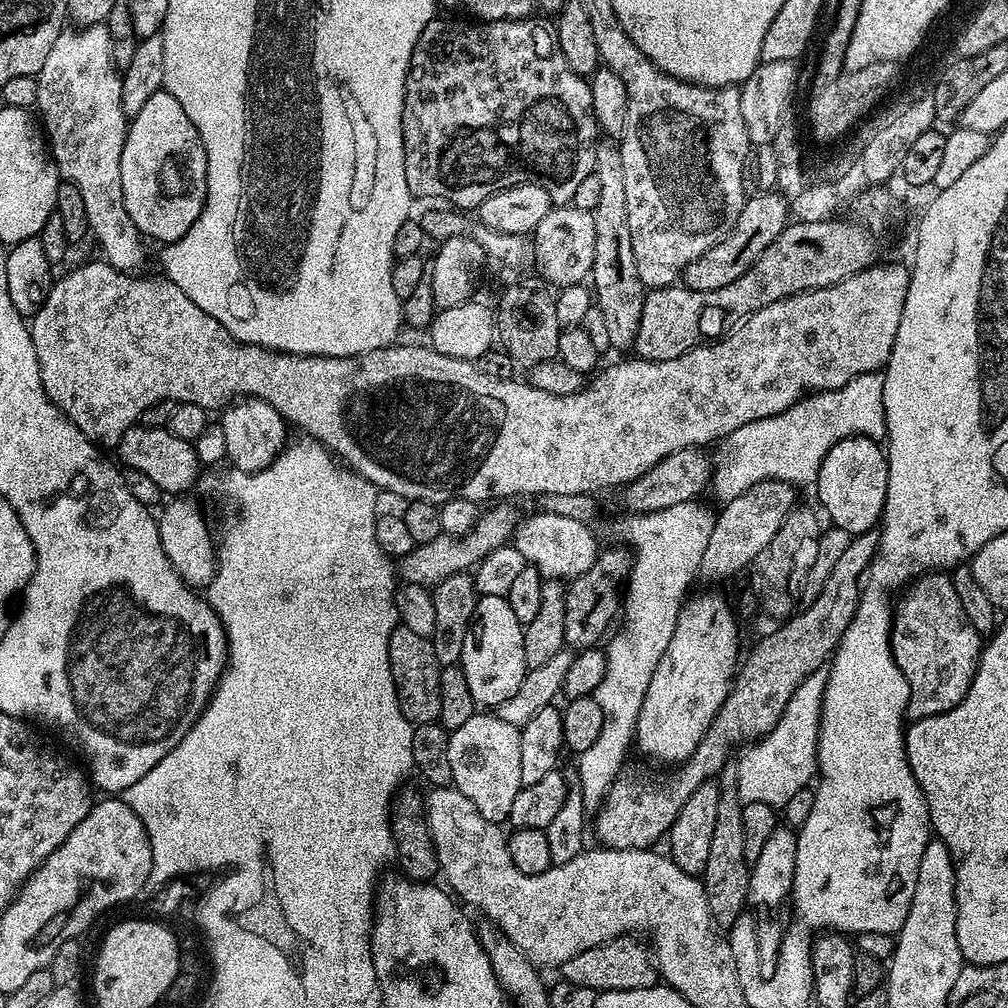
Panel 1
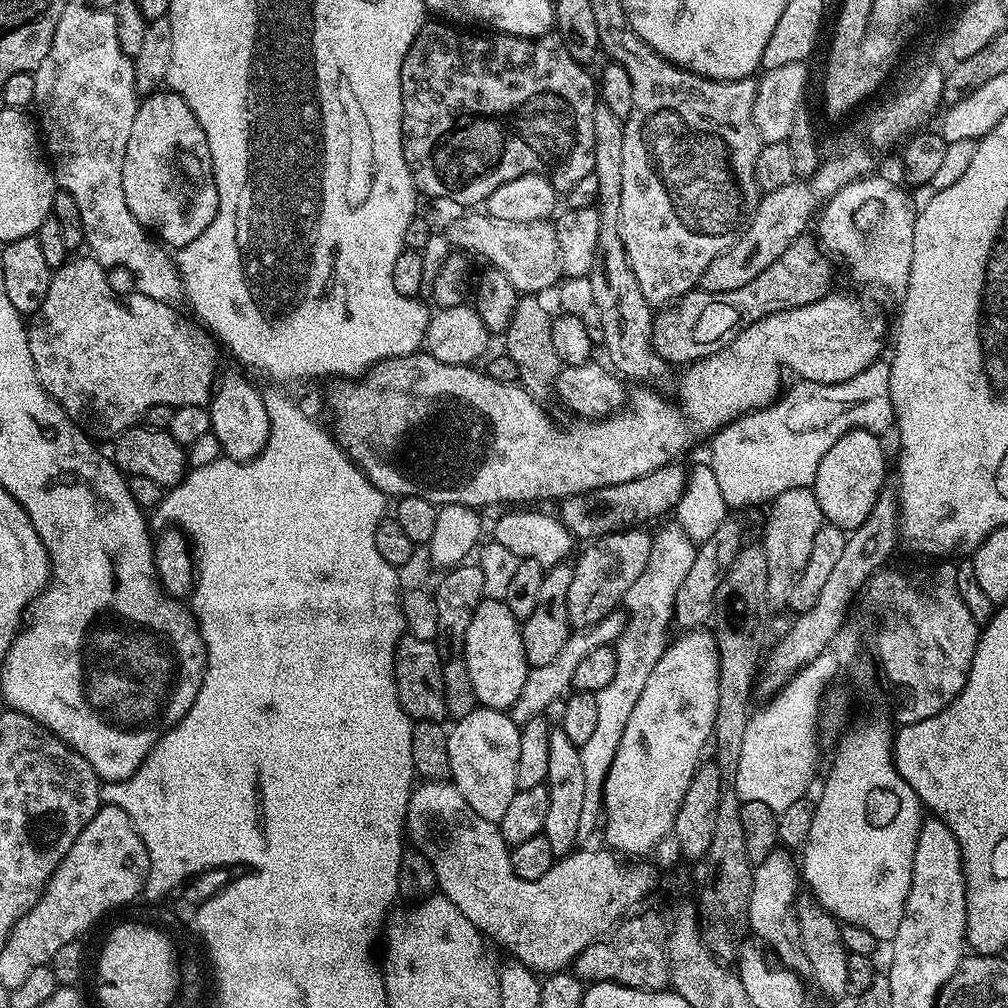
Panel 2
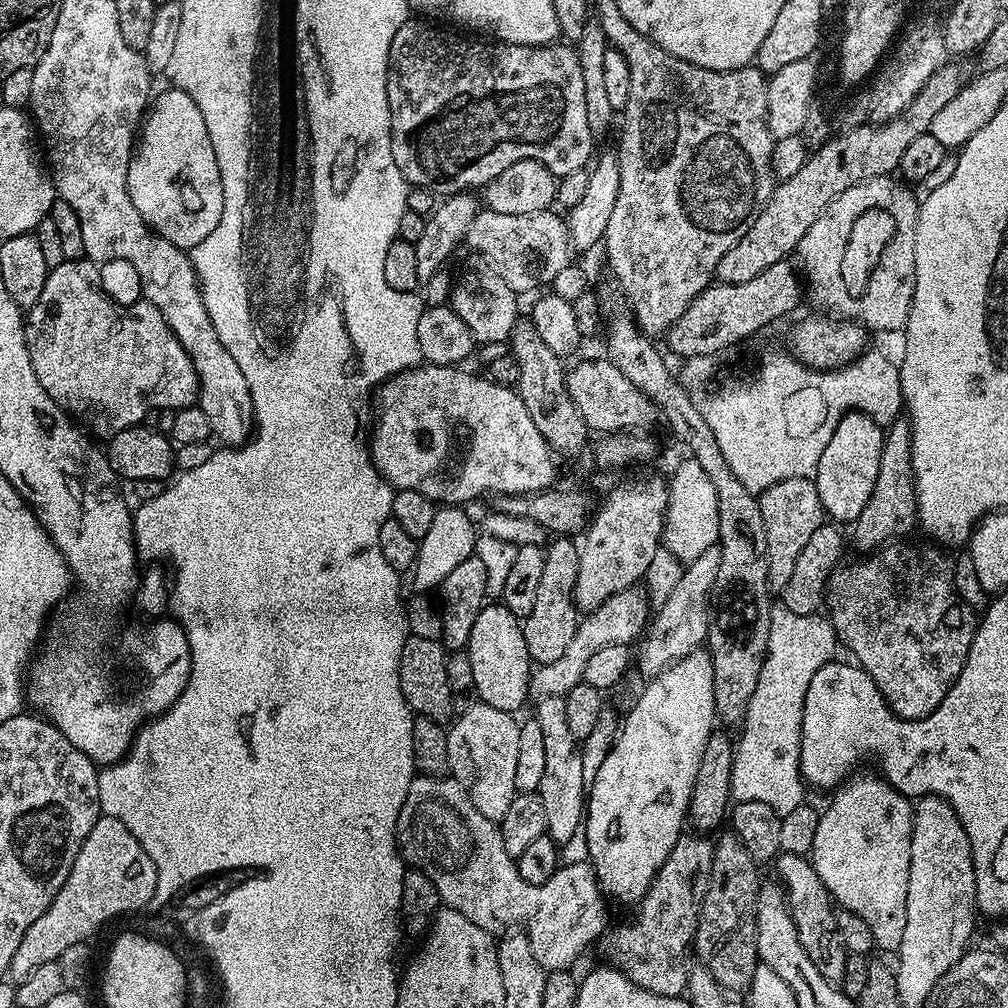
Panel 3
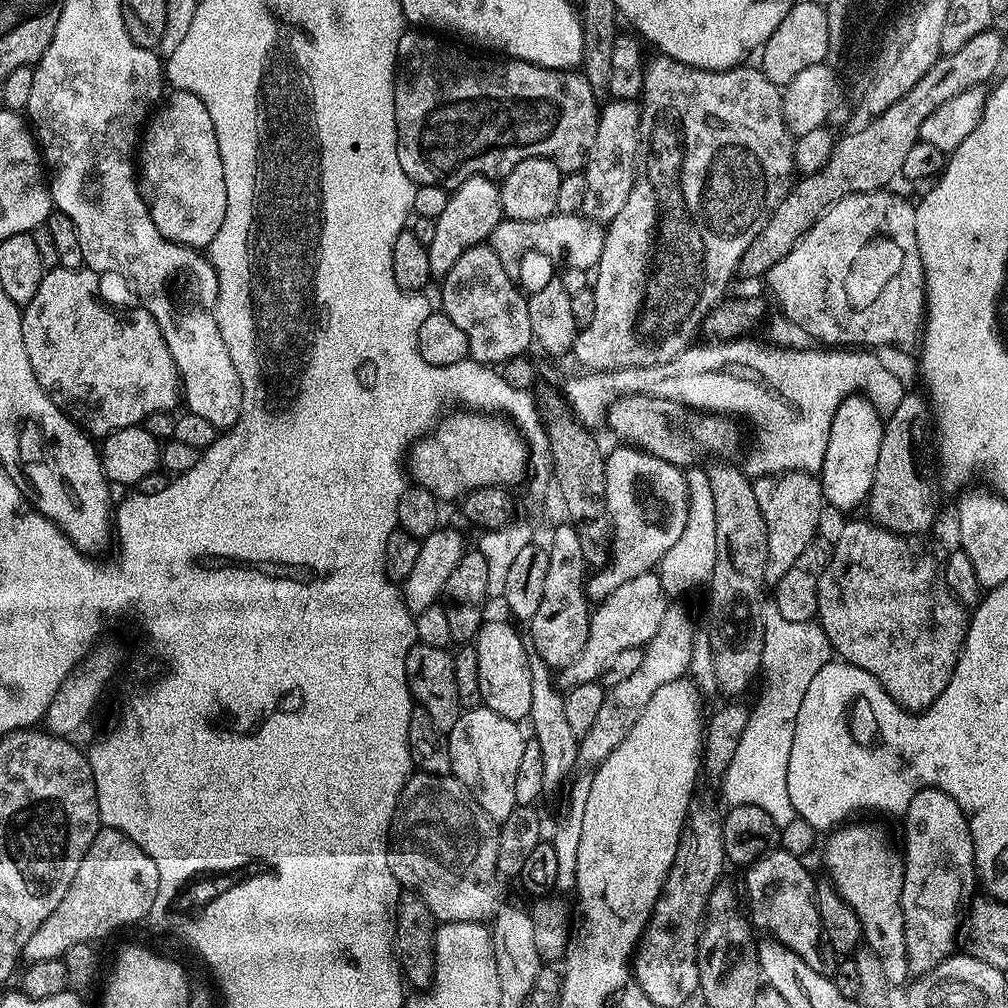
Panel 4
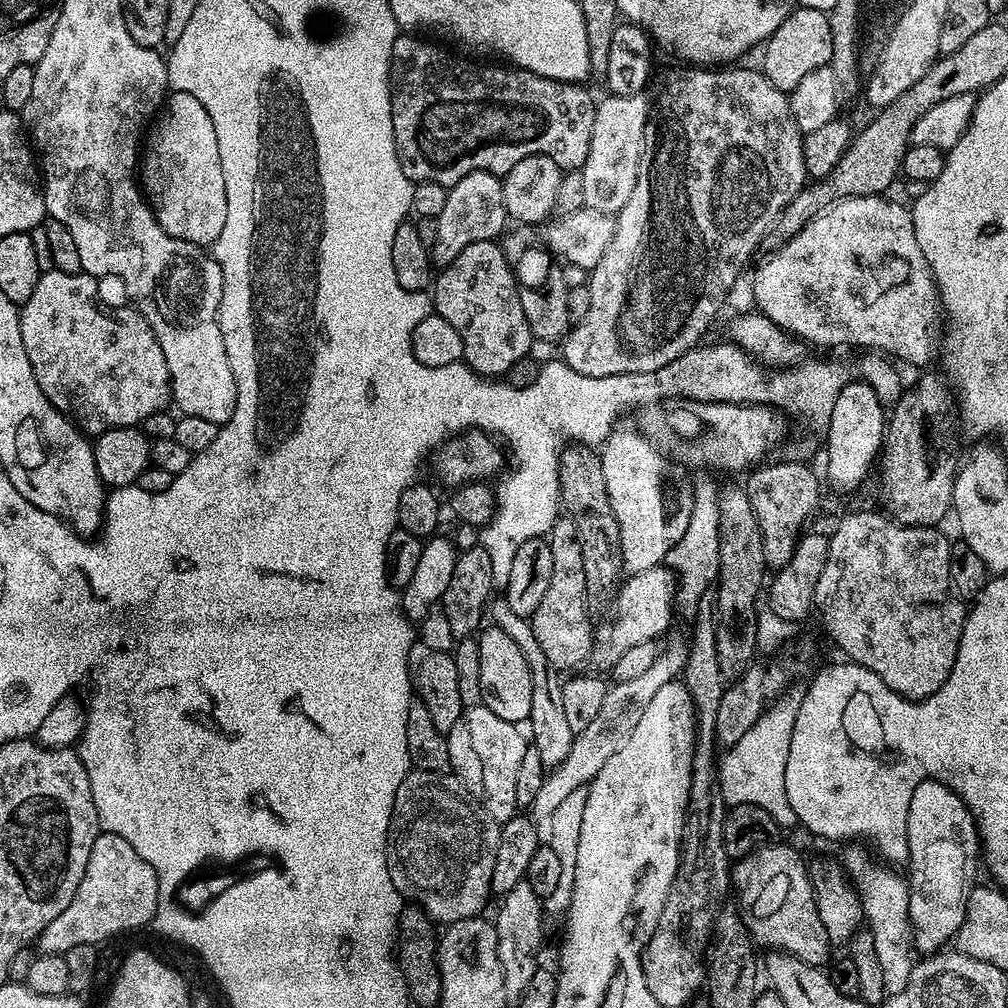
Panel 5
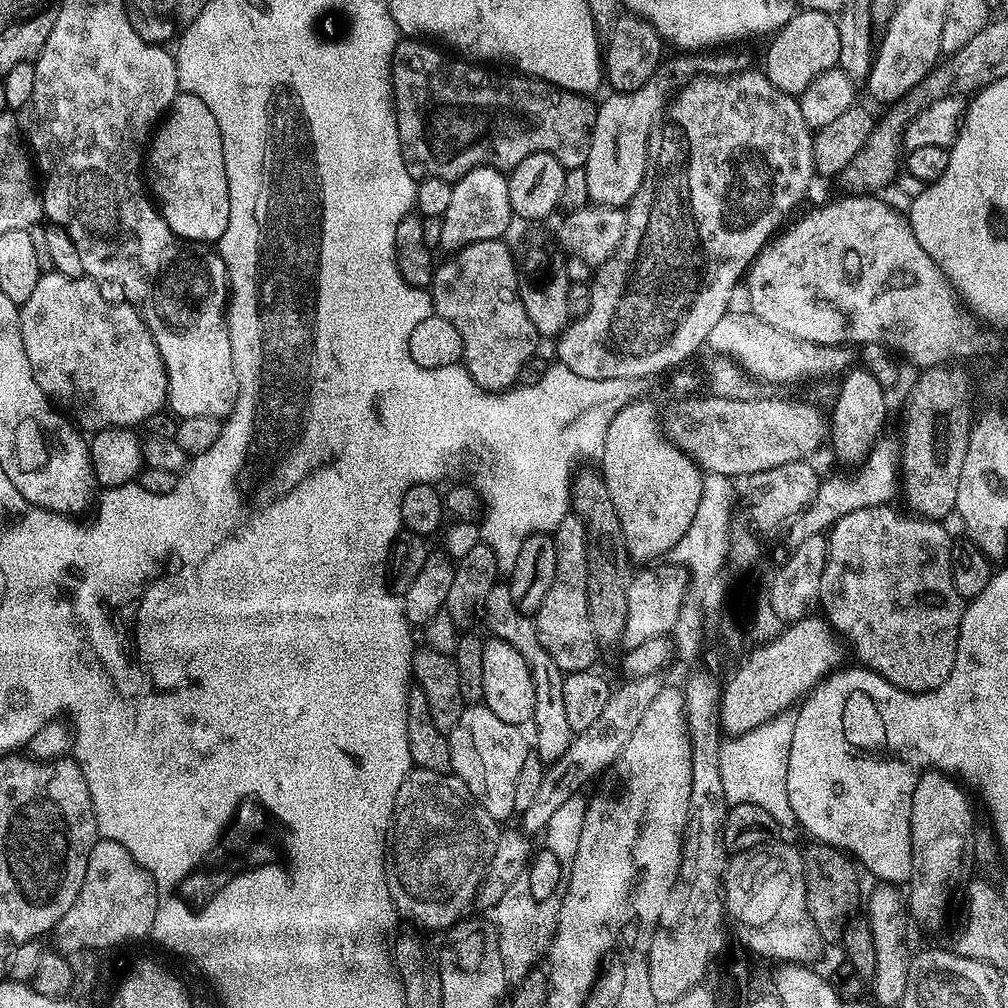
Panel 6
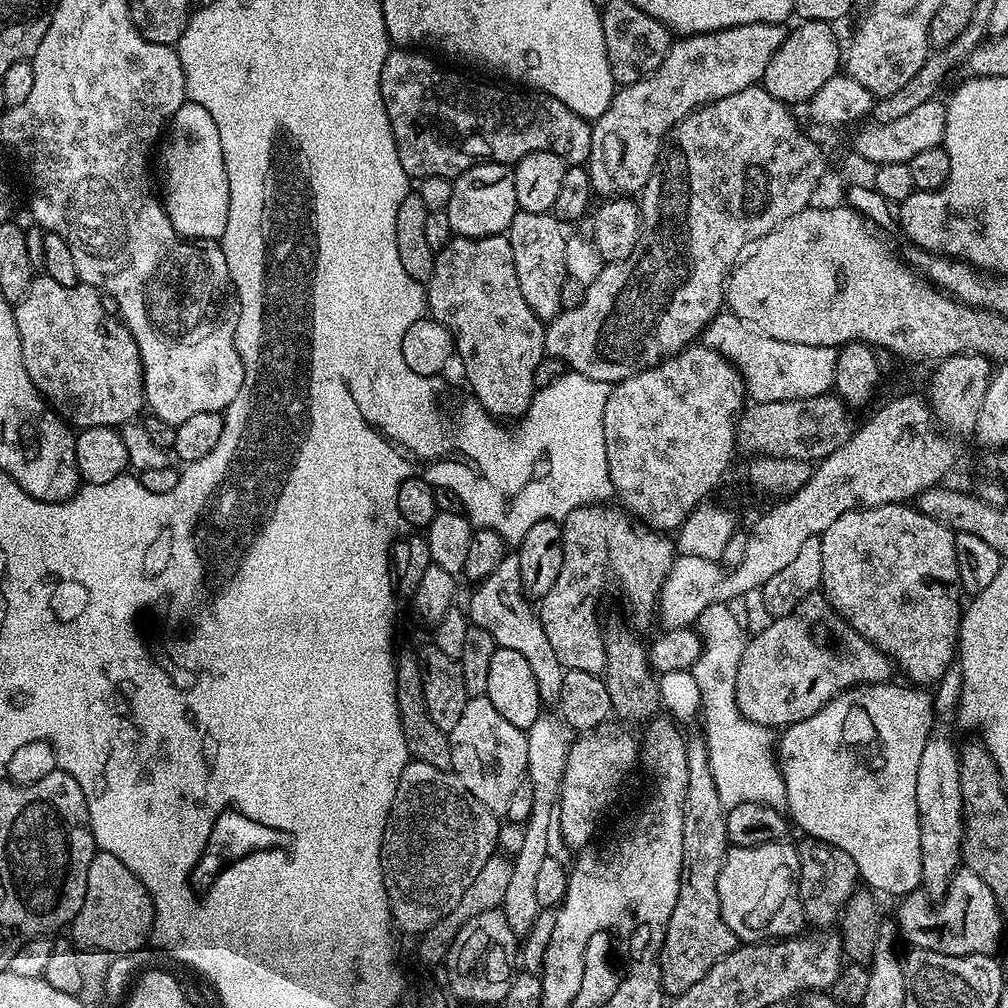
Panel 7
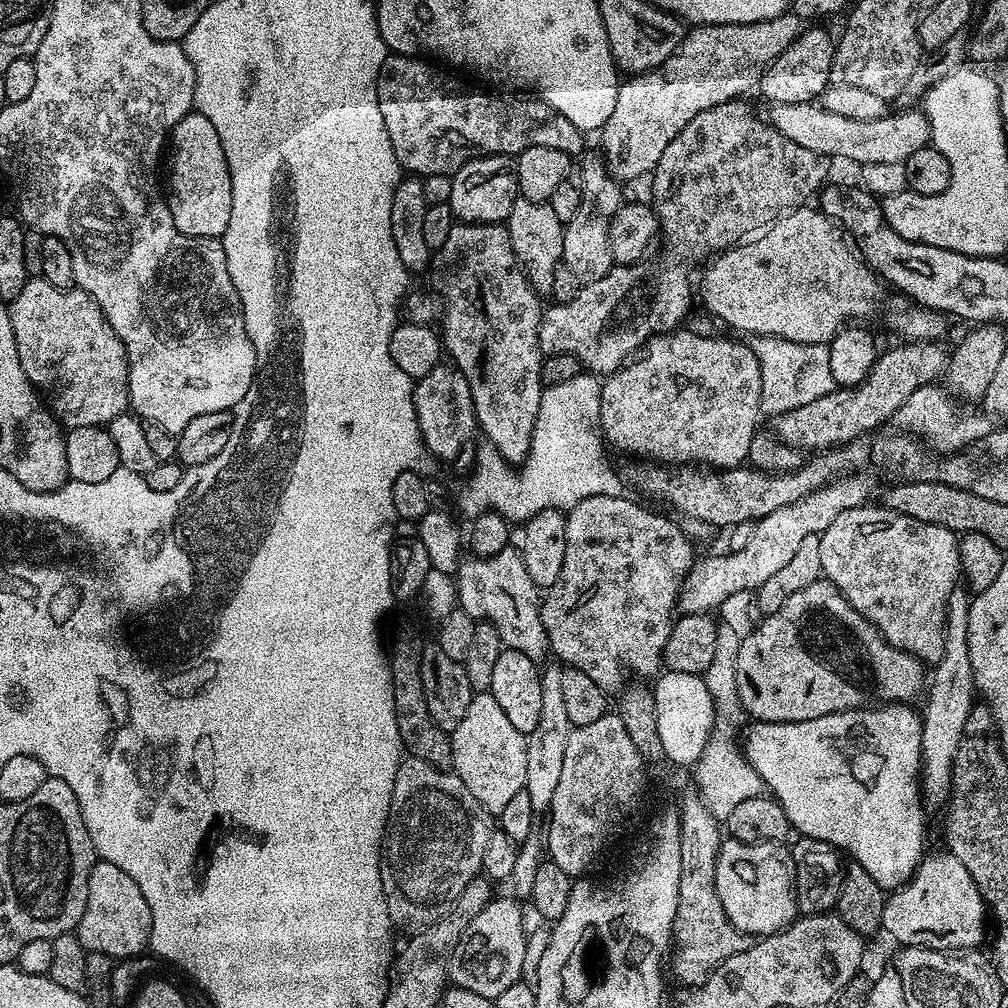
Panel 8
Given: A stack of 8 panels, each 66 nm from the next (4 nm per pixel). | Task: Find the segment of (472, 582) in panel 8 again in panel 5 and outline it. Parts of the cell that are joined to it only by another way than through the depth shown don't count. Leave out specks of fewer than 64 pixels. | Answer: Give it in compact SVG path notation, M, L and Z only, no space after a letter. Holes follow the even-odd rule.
M503 598L497 600L497 604L495 601L490 608L490 616L496 619L493 620L495 627L510 634L510 638L514 638L514 642L518 642L518 650L522 650L522 654L526 654L526 662L530 666L530 682L534 686L534 692L530 694L530 714L526 721L527 727L532 727L530 744L531 747L538 750L538 754L542 754L545 769L553 770L566 762L577 735L570 730L566 713L562 707L562 690L564 689L562 676L557 669L549 666L546 654L542 654L542 646L538 646L538 638L534 638L531 623L525 617L514 614L514 610L510 610L507 600Z

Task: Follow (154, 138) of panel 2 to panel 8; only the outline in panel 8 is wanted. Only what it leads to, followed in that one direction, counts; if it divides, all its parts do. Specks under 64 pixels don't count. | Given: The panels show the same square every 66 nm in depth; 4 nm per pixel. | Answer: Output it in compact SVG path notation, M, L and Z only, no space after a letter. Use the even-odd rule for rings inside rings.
M193 110L172 127L170 152L171 148L172 157L166 160L166 199L174 226L187 236L223 237L230 222L232 191L230 170L226 166L226 154L222 154L222 142L218 142L218 130L214 130L210 118Z

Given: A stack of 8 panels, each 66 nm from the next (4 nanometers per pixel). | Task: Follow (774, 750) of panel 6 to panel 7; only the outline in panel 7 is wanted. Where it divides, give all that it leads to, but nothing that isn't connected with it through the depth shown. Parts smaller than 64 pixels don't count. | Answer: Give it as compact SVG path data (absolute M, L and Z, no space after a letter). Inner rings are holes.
M715 603L699 615L696 623L696 630L702 639L702 652L690 671L700 694L702 720L704 716L702 735L708 748L710 774L714 774L714 786L718 788L718 798L725 809L742 802L758 802L787 813L786 782L774 755L773 729L750 722L736 705L735 668L739 649L724 642L724 634L729 632L733 622L727 604ZM732 731L736 731L733 736Z

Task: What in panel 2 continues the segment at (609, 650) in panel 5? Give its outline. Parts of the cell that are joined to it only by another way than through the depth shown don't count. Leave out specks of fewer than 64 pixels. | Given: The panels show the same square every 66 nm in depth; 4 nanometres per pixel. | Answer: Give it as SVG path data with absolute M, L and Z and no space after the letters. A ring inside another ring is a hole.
M617 610L606 614L606 618L602 618L594 626L573 631L569 635L566 646L562 646L561 652L547 666L529 667L528 677L522 686L522 694L518 694L518 702L514 702L514 706L510 709L512 721L523 726L535 716L544 716L550 705L555 700L561 699L572 688L574 670L580 665L582 658L586 658L592 650L598 647L615 645L623 634L627 622L628 617L623 611Z

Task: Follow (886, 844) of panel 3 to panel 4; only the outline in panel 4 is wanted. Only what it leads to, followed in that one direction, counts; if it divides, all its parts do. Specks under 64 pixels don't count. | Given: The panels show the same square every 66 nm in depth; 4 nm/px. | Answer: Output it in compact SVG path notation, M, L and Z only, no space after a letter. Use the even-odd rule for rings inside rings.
M852 824L849 828L846 827L837 827L827 837L828 845L824 848L824 864L828 867L827 879L832 881L832 887L851 906L854 914L858 914L858 922L864 927L863 939L867 947L884 960L886 978L890 984L903 985L910 976L902 910L904 861L897 849L895 852L888 848L883 834L874 825Z

